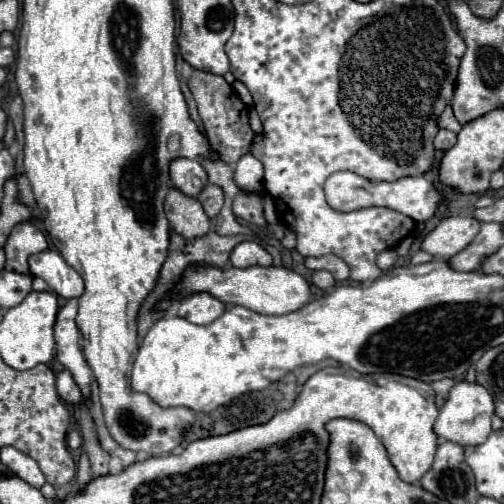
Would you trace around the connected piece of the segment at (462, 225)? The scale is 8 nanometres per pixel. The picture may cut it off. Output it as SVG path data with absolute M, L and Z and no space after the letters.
M449 216L425 236L421 250L435 258L451 258L469 246L469 242L477 236L479 226L481 224L473 216Z

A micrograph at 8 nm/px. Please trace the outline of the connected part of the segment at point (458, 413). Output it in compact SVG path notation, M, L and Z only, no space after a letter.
M461 380L453 386L453 390L449 392L449 398L445 402L445 406L439 410L439 418L433 426L433 430L437 432L437 436L449 440L449 442L457 442L461 446L477 446L481 442L485 442L485 438L491 434L491 418L493 418L493 396L477 382L467 382Z

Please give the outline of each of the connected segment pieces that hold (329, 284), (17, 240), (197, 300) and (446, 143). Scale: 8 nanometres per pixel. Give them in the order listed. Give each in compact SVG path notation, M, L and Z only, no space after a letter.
M327 270L313 272L311 282L313 282L317 288L321 288L321 290L329 290L329 288L333 288L333 286L335 286L335 280L333 280L333 276L331 276Z
M21 222L21 224L13 226L3 250L7 256L5 270L33 276L29 272L27 260L31 254L39 254L39 252L47 250L47 238L33 222Z
M191 294L179 302L179 316L193 324L211 324L225 312L225 304L209 294Z
M439 130L433 144L435 144L437 150L449 150L455 142L457 142L457 134L453 134L449 130Z

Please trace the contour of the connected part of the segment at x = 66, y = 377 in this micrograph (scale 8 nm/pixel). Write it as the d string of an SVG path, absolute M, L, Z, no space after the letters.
M67 370L57 374L57 392L67 404L81 404L81 400L83 400L77 382L73 380L73 376Z

